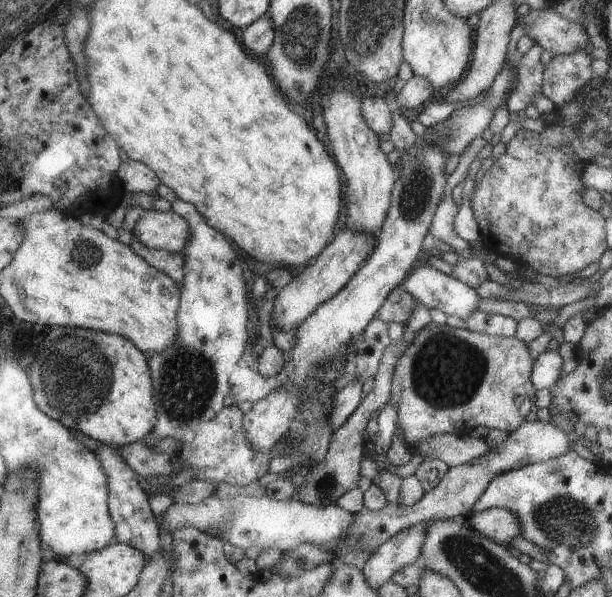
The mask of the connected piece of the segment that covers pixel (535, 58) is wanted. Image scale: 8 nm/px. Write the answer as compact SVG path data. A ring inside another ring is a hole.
M540 45L528 49L518 63L518 77L513 91L505 99L505 108L508 113L516 113L533 105L533 97L542 93L542 77L544 66L540 63Z

